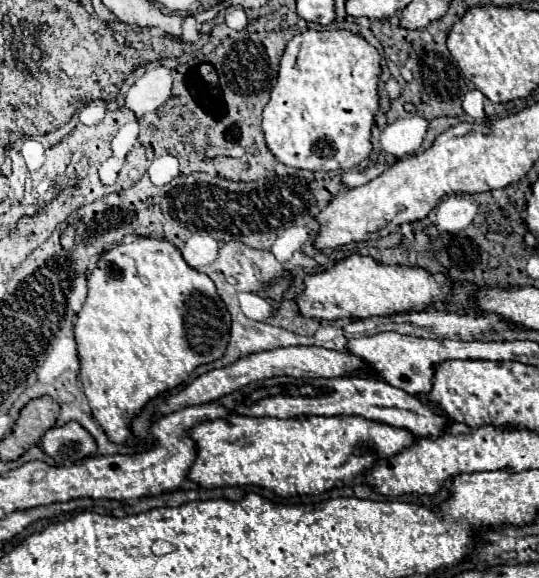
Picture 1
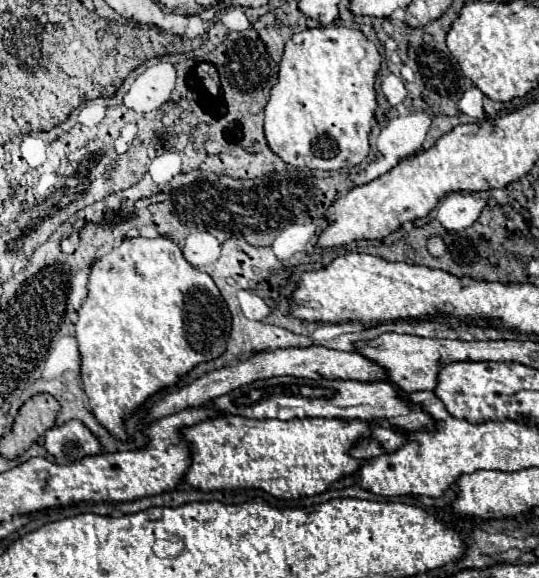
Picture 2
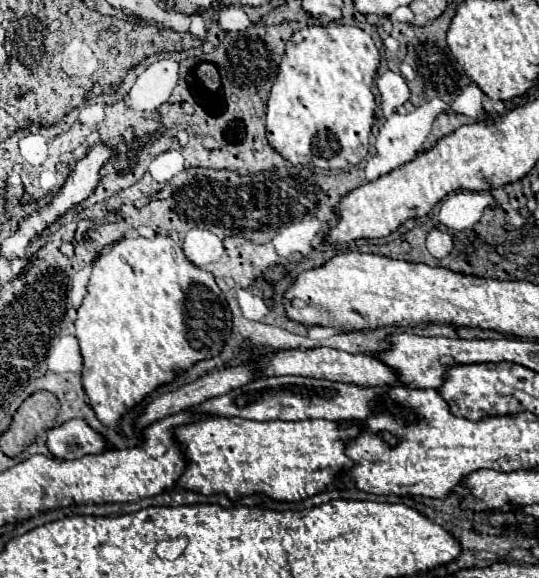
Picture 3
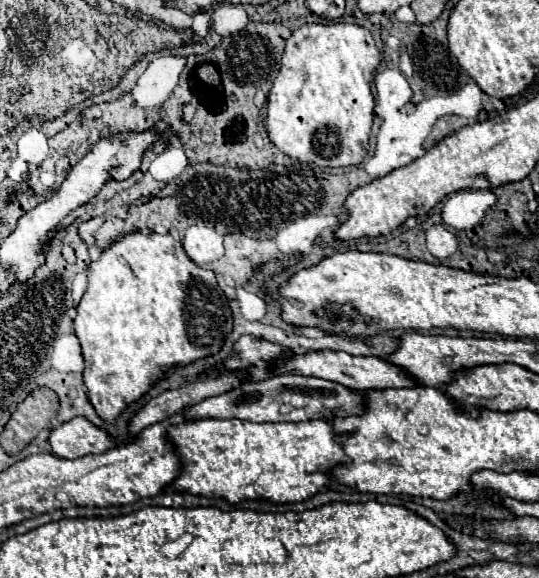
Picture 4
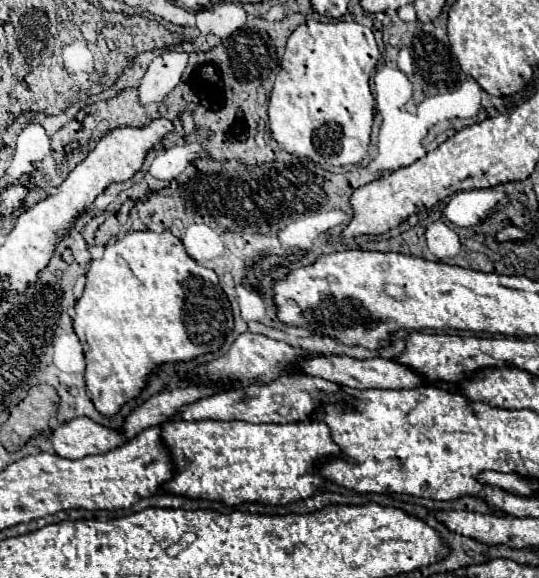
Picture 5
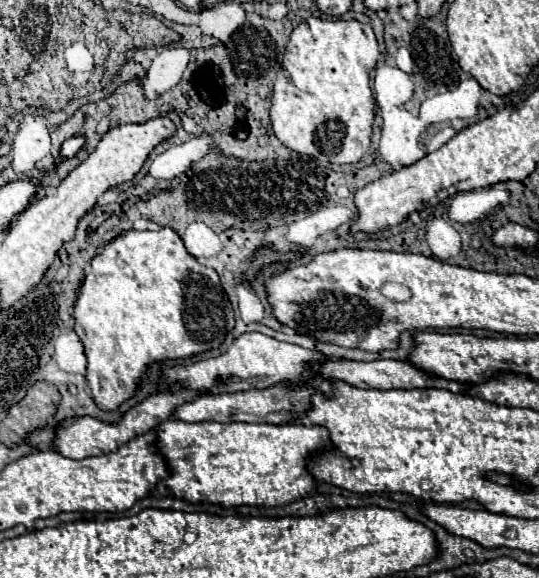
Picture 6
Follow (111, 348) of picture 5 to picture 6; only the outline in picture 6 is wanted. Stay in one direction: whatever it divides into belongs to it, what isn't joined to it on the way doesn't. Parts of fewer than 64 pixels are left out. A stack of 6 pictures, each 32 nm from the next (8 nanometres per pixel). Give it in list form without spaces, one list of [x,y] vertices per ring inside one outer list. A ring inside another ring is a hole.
[[[164,226],[156,232],[152,230],[128,230],[120,236],[116,236],[112,242],[108,242],[104,246],[104,250],[92,258],[90,262],[90,268],[86,270],[84,274],[84,284],[82,284],[82,290],[78,294],[78,300],[76,300],[76,306],[74,306],[74,330],[76,334],[80,336],[82,344],[84,344],[84,352],[86,352],[86,358],[88,358],[88,372],[86,372],[86,380],[88,380],[88,386],[90,386],[90,392],[92,392],[92,398],[96,400],[96,404],[104,410],[116,410],[124,400],[128,400],[130,396],[134,396],[136,392],[136,384],[138,384],[138,378],[142,376],[142,372],[146,370],[148,364],[152,362],[162,362],[162,360],[174,360],[174,358],[188,358],[188,356],[194,356],[198,352],[206,352],[206,350],[212,350],[212,348],[218,348],[222,344],[222,340],[226,338],[226,334],[234,328],[234,314],[232,314],[232,306],[230,306],[230,300],[226,296],[226,292],[222,290],[220,286],[220,280],[218,280],[218,274],[214,272],[214,268],[206,268],[202,266],[194,256],[188,254],[182,238],[170,228],[170,226]]]

